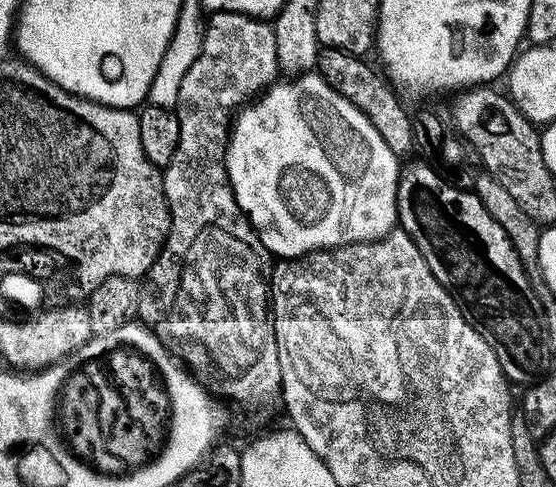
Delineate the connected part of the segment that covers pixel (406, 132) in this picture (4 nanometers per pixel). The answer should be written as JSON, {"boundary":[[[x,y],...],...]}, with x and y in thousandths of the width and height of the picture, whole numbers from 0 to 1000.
{"boundary":[[[586,97],[574,103],[570,146],[581,156],[585,170],[592,170],[592,179],[599,179],[599,187],[606,187],[606,195],[628,203],[628,211],[635,211],[635,220],[642,220],[642,228],[649,228],[649,236],[656,236],[656,244],[664,244],[664,253],[671,253],[671,261],[678,261],[678,277],[685,277],[685,285],[692,285],[700,310],[707,310],[714,318],[727,318],[725,314],[748,304],[739,259],[741,234],[732,232],[723,203],[716,199],[719,193],[714,189],[712,177],[705,175],[676,136],[674,142],[660,127],[660,121],[633,109]]]}

